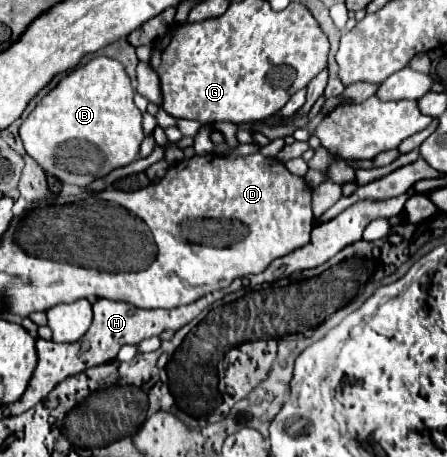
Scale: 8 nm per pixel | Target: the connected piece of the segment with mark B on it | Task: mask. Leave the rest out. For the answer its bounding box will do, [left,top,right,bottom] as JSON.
[19,56,145,188]

